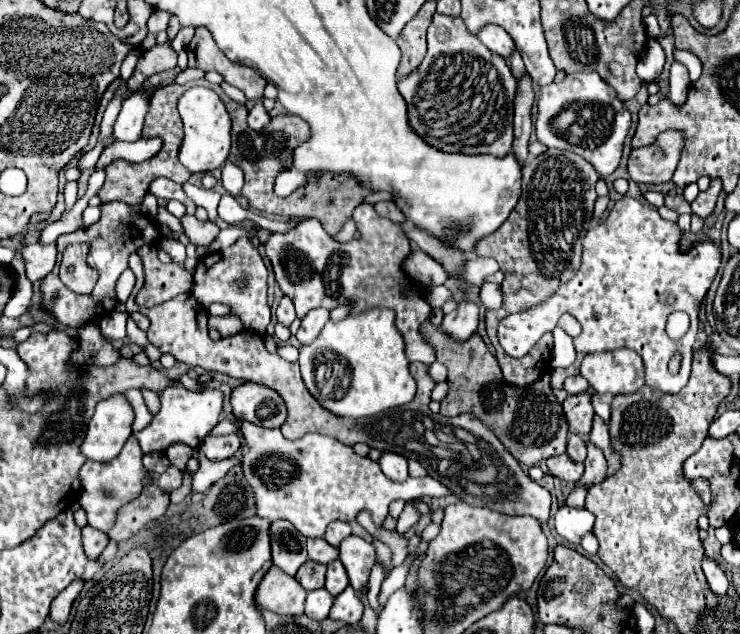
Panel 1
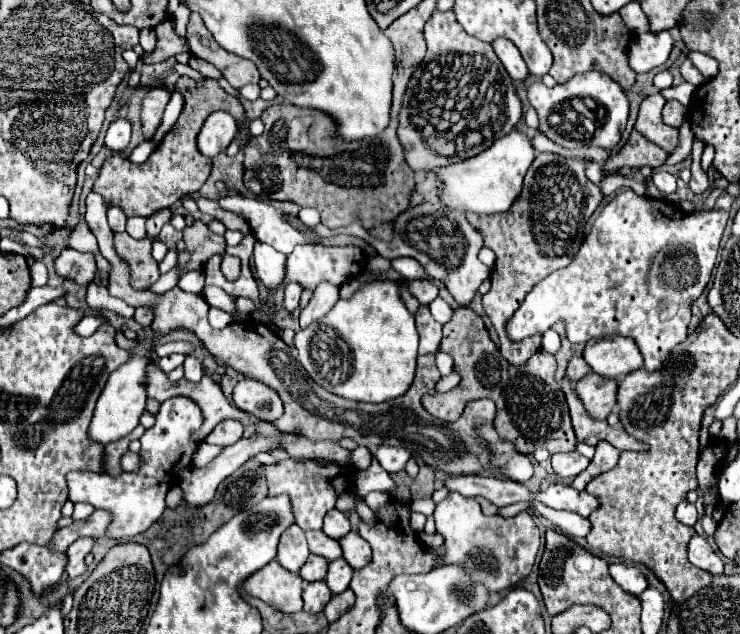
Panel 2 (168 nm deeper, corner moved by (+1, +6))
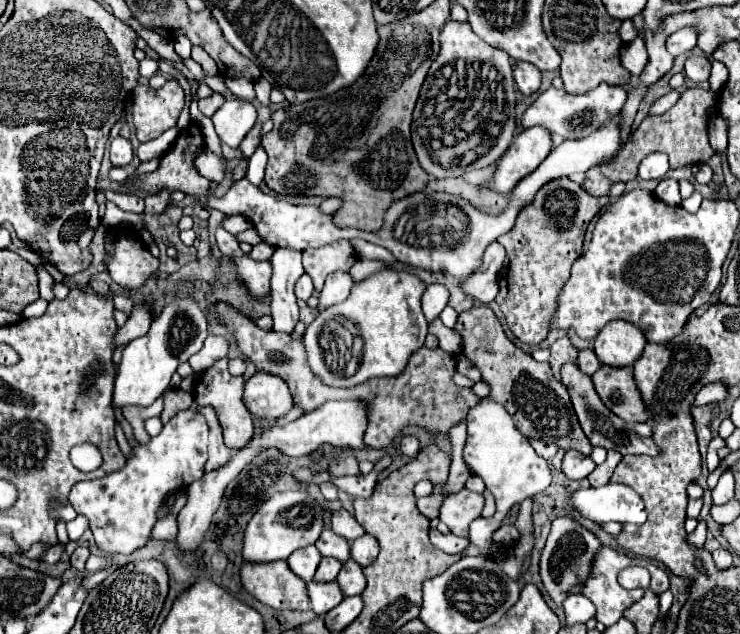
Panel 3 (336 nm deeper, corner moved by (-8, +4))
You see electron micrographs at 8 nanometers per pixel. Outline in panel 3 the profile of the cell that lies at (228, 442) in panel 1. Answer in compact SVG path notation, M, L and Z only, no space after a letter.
M228 357L218 359L212 367L208 367L206 371L202 371L196 379L194 379L194 401L202 407L212 407L218 415L218 423L222 427L222 435L224 435L224 443L230 449L242 449L248 445L248 441L254 435L254 423L252 423L252 415L250 411L244 407L242 401L242 389L244 389L244 377L234 377L228 371Z

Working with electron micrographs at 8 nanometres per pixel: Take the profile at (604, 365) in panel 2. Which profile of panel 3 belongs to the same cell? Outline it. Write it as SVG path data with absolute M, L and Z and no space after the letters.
M614 319L604 327L594 343L594 351L604 365L610 367L626 367L632 365L640 351L644 351L646 337L638 327L628 321Z

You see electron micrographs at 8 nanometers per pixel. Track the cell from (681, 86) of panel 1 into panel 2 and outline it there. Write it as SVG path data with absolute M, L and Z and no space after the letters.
M689 51L689 53L685 53L685 57L703 73L705 79L711 79L717 75L717 61L715 59L711 59L703 53L697 53L697 51Z

